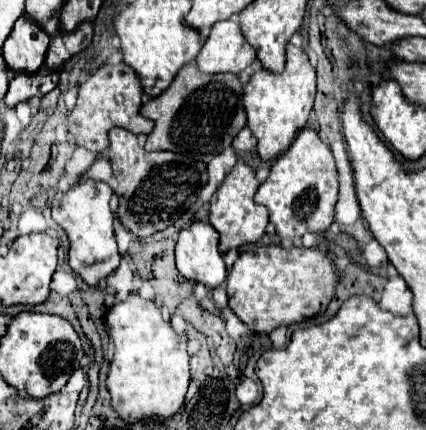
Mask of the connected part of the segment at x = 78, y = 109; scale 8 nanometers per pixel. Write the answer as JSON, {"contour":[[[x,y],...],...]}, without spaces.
{"contour":[[[126,63],[100,67],[94,75],[90,75],[78,87],[76,107],[68,115],[68,133],[74,135],[78,147],[90,149],[96,155],[100,155],[108,147],[108,131],[112,127],[122,127],[136,135],[148,135],[152,131],[154,123],[140,115],[142,95],[144,93],[142,93],[140,79]]]}

